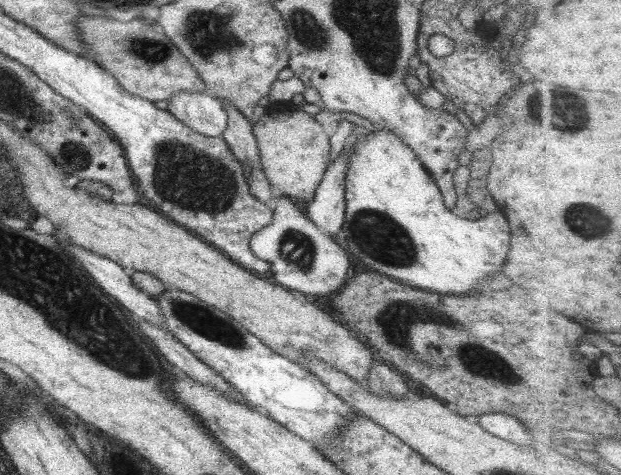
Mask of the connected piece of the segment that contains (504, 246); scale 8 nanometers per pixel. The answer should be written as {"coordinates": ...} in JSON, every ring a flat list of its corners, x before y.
{"coordinates":[[377,128,372,131,372,134,365,131,366,136,349,150,347,154,347,165,345,166,344,175,344,200,345,200,345,215,343,216,343,223,341,230,346,239,346,246,351,254,353,254,360,262,370,266,372,271,379,272,380,274,389,276,399,283,403,283,411,288,420,288,424,291,438,292,438,294,466,294,472,291,486,289,484,281,486,274,492,272,500,272,500,265,504,262,504,256,508,252,508,244,512,241,512,234,509,231,507,220,504,220,501,212,486,213,485,217,469,221,468,219,461,218,455,211,449,211,443,205,443,198,441,192,435,185,433,178,427,173,423,164,417,159,417,156,412,152,408,146,404,146,394,134,382,128]]}

